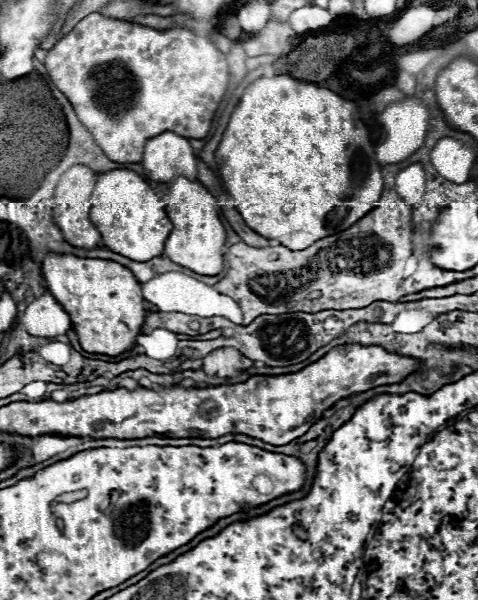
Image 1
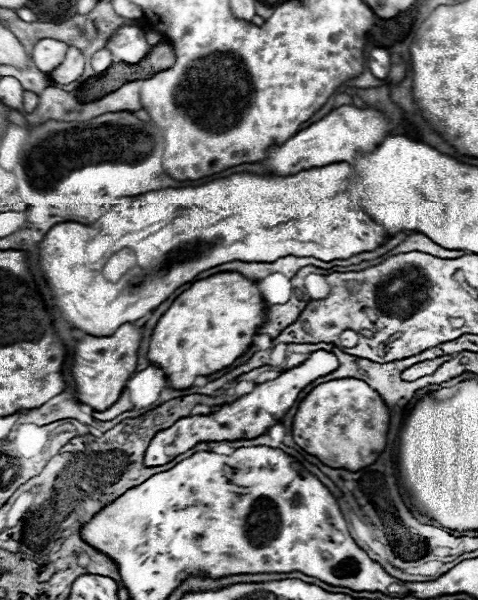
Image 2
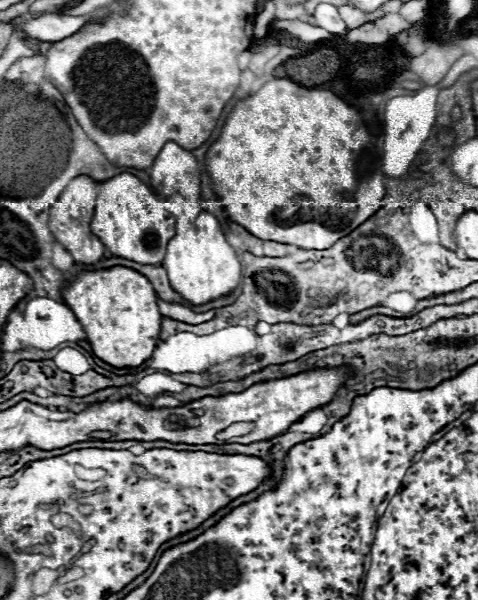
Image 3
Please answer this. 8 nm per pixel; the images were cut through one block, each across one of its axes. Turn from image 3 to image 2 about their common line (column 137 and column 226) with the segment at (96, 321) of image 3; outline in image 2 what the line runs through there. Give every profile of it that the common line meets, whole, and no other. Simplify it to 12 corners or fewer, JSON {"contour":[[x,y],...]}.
{"contour":[[238,272],[194,282],[150,362],[188,388],[248,352],[268,312]]}

